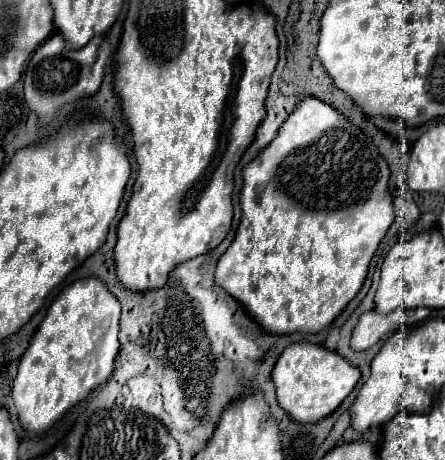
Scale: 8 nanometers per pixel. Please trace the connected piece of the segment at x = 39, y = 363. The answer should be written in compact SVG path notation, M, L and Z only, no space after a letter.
M81 278L67 286L57 300L49 306L47 316L43 318L39 330L33 334L27 352L23 354L17 370L17 378L13 382L13 402L17 408L17 418L21 426L29 432L45 432L49 430L69 408L85 400L99 384L103 384L113 372L115 356L119 352L119 314L121 304L109 292L109 288L99 278Z

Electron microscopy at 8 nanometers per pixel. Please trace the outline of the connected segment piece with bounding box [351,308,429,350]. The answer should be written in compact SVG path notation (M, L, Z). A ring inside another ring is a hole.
M415 308L415 310L395 310L391 314L377 314L375 310L361 314L357 326L353 328L351 336L351 348L353 350L367 350L373 344L377 344L387 332L397 330L399 326L409 326L425 320L429 316L427 308Z

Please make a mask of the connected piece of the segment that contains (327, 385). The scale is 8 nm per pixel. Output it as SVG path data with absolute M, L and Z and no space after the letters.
M297 342L289 344L283 350L271 372L271 378L275 382L279 406L289 414L291 420L299 424L309 424L327 418L355 388L361 378L361 372L337 352L331 352L319 344Z

